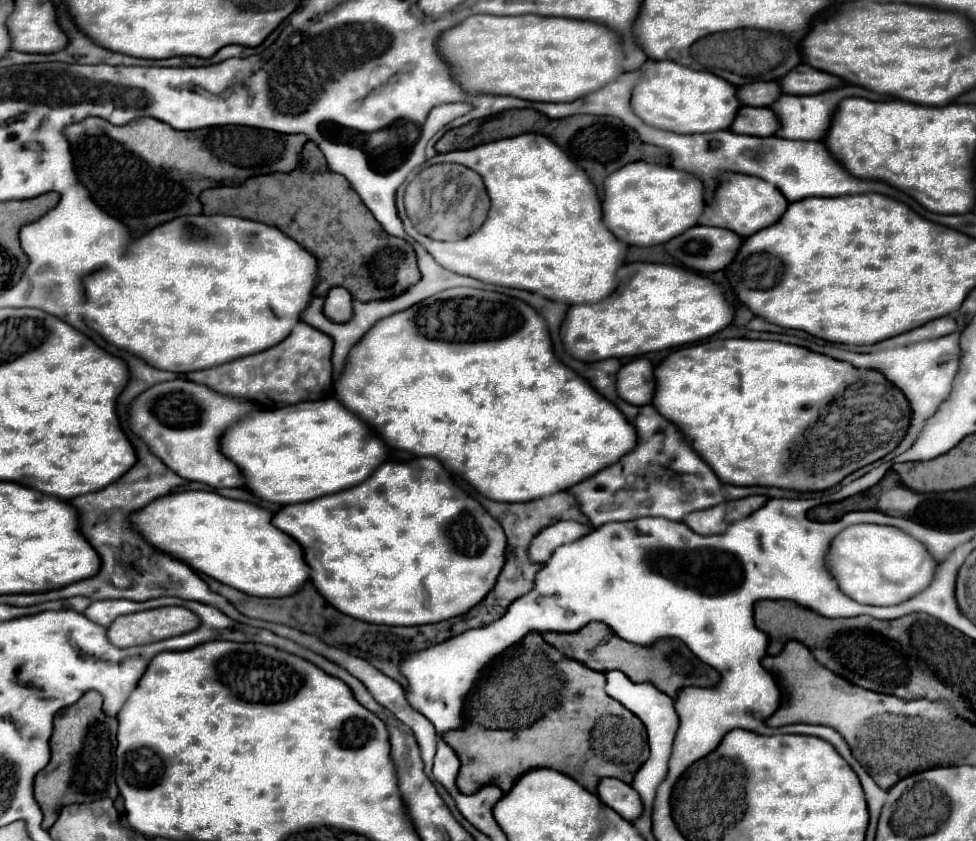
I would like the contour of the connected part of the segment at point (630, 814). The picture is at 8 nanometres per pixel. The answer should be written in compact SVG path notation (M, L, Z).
M611 777L603 779L597 787L597 795L607 807L617 811L623 819L627 819L631 823L635 819L639 819L643 813L643 803L641 803L637 791L619 779L611 779Z

